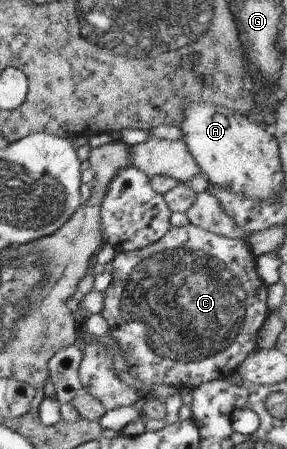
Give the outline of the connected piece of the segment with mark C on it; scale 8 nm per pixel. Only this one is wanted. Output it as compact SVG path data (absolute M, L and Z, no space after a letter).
M189 223L183 227L171 226L160 240L146 245L144 248L116 252L110 261L112 266L111 281L103 290L104 298L99 313L108 326L106 335L110 336L120 348L120 356L123 357L128 366L127 372L134 378L138 378L142 384L146 384L146 386L167 384L186 387L191 390L205 382L232 374L249 355L249 352L254 350L256 333L269 311L267 308L267 287L256 274L255 257L251 254L247 240L227 239L222 235L206 232Z

